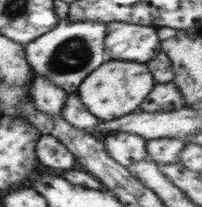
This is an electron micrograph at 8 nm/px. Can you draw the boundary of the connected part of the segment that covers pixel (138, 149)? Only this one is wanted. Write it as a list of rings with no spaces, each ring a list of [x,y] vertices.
[[[111,133],[105,138],[104,145],[109,157],[127,168],[138,161],[149,158],[146,141],[137,134]]]

